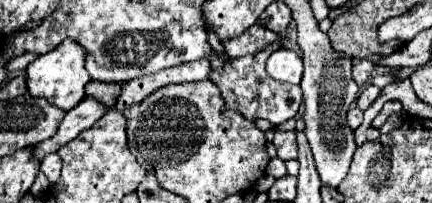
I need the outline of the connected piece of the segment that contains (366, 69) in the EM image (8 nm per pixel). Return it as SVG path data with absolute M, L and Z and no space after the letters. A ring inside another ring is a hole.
M359 60L359 62L353 66L353 78L357 80L359 86L365 86L373 70L375 70L375 64L373 64L371 60Z

